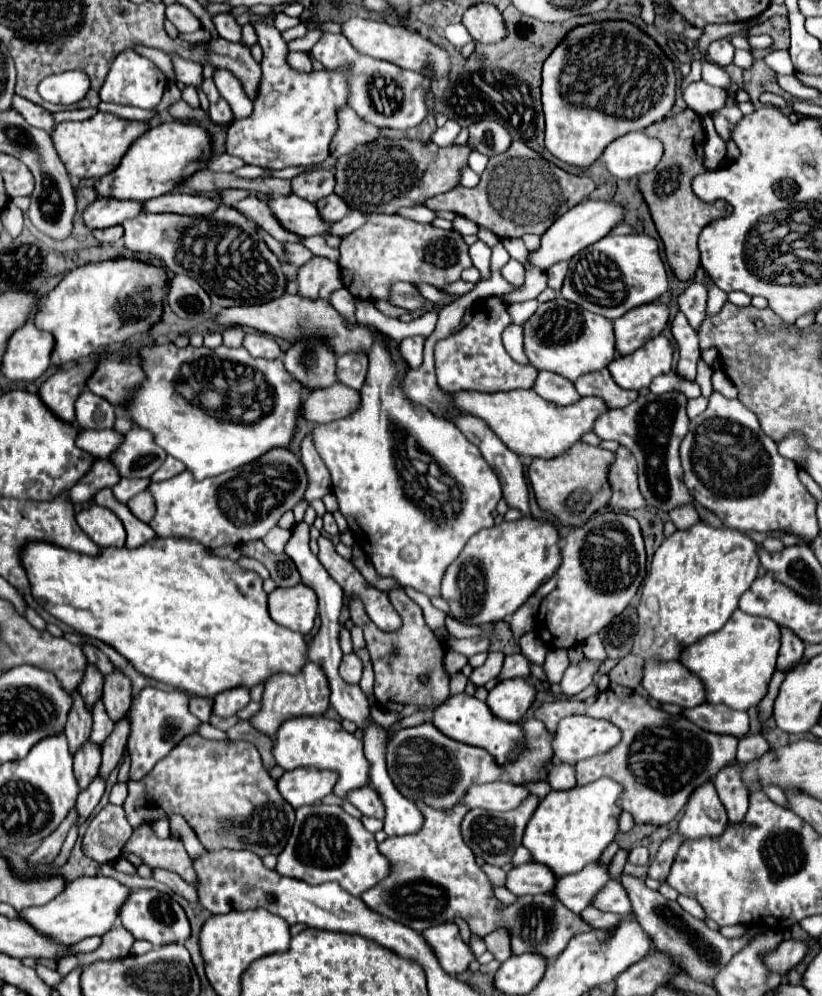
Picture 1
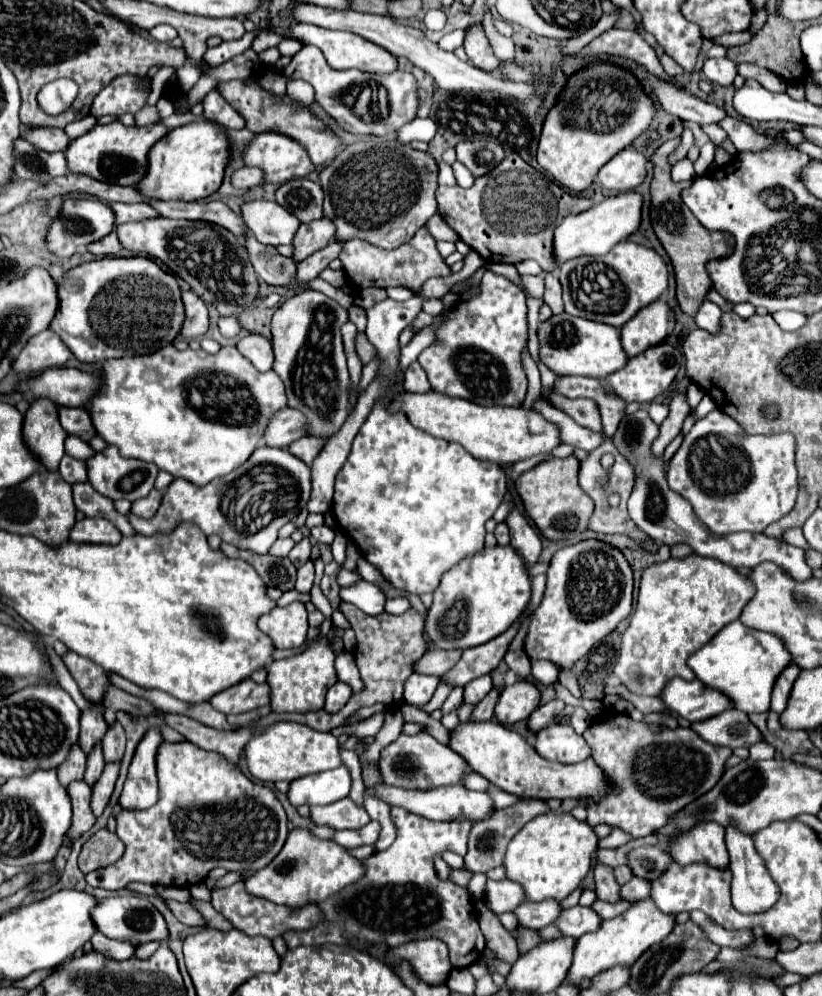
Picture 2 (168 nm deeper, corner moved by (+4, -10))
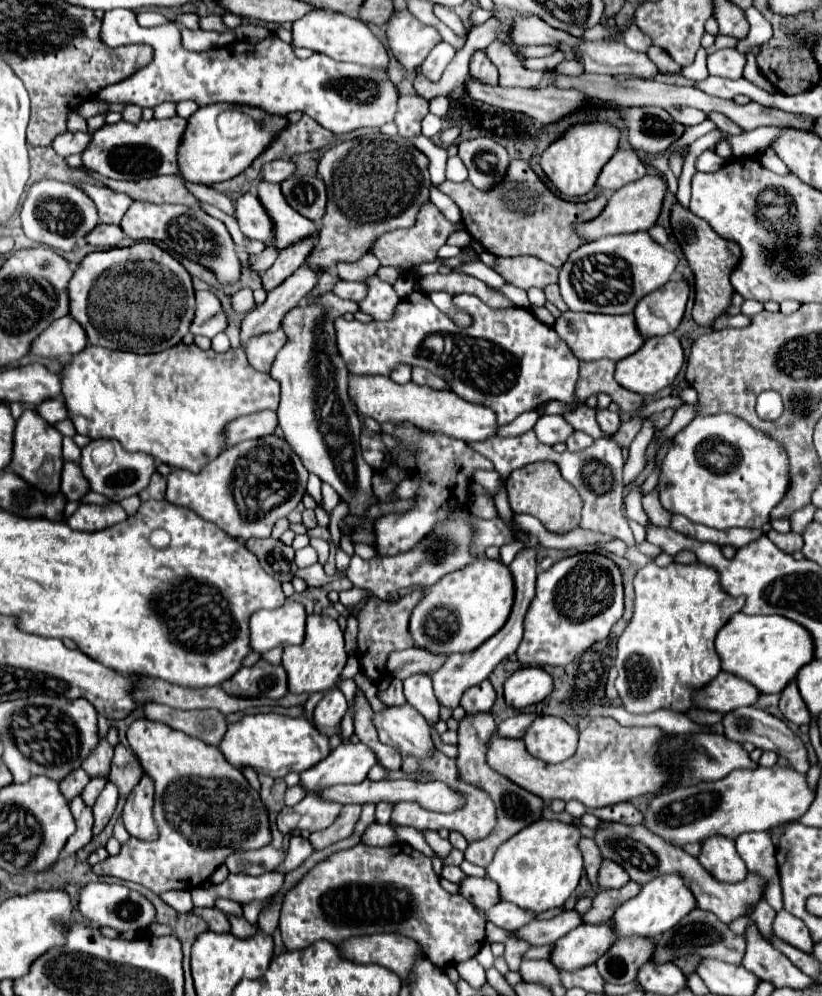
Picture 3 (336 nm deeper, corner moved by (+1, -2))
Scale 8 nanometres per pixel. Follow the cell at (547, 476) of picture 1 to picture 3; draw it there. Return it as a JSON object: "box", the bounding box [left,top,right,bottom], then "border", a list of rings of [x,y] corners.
{"box":[506,461,582,533],"border":[[[538,461],[534,465],[526,465],[516,469],[506,479],[508,501],[514,513],[528,513],[534,515],[548,531],[552,533],[568,533],[578,527],[580,513],[582,513],[582,497],[578,491],[560,475],[556,463]]]}

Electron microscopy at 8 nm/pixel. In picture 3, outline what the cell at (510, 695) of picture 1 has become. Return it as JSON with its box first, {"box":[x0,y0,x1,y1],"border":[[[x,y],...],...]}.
{"box":[504,667,552,709],"border":[[[522,667],[504,683],[504,699],[510,707],[522,709],[544,701],[552,691],[552,677],[540,667]]]}

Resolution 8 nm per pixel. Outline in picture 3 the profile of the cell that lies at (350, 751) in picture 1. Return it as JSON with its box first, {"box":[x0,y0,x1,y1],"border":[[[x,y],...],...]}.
{"box":[220,713,330,777],"border":[[[258,713],[246,715],[242,721],[228,727],[220,751],[234,767],[252,767],[256,773],[264,773],[270,777],[286,777],[296,771],[302,773],[314,763],[320,763],[330,755],[330,739],[320,733],[310,721],[304,717],[288,717],[282,713]]]}

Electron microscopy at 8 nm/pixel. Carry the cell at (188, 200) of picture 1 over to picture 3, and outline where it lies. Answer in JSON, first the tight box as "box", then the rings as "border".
{"box":[76,183,134,225],"border":[[[76,183],[76,185],[82,191],[86,191],[86,195],[90,195],[90,199],[94,199],[102,223],[116,223],[118,225],[122,221],[124,213],[128,211],[128,207],[134,203],[132,197],[128,197],[124,193],[116,193],[110,187],[90,185],[90,183]]]}

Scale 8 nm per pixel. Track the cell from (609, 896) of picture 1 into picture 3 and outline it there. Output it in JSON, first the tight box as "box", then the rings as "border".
{"box":[514,909,584,945],"border":[[[576,909],[570,911],[562,911],[560,915],[542,921],[542,919],[534,919],[532,923],[528,923],[526,927],[520,927],[518,931],[514,931],[520,939],[528,941],[530,945],[550,945],[556,939],[560,939],[562,935],[566,935],[568,931],[576,929],[578,925],[582,925],[584,919]]]}

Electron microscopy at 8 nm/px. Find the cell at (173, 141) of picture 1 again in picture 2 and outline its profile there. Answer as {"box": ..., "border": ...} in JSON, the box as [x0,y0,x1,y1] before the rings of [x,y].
{"box":[137,121,231,201],"border":[[[193,121],[189,125],[173,129],[161,139],[149,153],[149,173],[137,185],[137,189],[151,199],[177,199],[177,201],[199,201],[215,193],[229,165],[231,143],[227,133],[209,121]]]}

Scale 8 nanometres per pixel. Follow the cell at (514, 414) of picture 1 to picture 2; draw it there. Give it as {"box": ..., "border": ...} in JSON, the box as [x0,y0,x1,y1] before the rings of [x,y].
{"box":[389,391,559,465],"border":[[[429,391],[429,393],[423,393],[423,395],[421,393],[401,393],[401,395],[391,399],[389,411],[391,413],[403,411],[413,427],[423,429],[429,435],[435,435],[439,439],[461,443],[473,457],[479,457],[479,459],[485,459],[485,461],[491,461],[491,463],[497,463],[497,465],[517,463],[517,461],[533,457],[533,455],[543,455],[543,453],[549,453],[553,447],[559,445],[557,427],[553,423],[545,421],[543,415],[539,415],[537,411],[525,411],[523,407],[481,407],[481,405],[471,403],[467,399],[453,399],[449,395]]]}

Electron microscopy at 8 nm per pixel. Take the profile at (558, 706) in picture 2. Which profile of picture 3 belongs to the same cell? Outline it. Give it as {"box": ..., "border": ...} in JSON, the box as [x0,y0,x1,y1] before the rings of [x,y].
{"box":[498,713,538,739],"border":[[[520,713],[520,715],[514,715],[514,717],[510,717],[510,719],[506,719],[504,723],[498,725],[498,735],[518,739],[518,737],[522,737],[526,733],[526,729],[534,723],[536,717],[538,717],[538,713]]]}

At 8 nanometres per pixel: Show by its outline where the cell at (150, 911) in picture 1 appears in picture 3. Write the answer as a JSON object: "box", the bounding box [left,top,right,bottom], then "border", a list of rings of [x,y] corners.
{"box":[78,883,156,933],"border":[[[88,883],[80,891],[78,911],[96,923],[98,927],[112,927],[118,933],[124,931],[146,931],[156,921],[156,909],[154,905],[140,895],[138,891],[130,891],[124,885],[108,885],[108,883]]]}

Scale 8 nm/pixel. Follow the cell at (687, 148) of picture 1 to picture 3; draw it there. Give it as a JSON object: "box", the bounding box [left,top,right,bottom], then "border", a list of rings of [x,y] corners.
{"box":[670,201,740,327],"border":[[[678,201],[674,203],[670,211],[670,227],[680,243],[684,257],[694,273],[694,289],[696,289],[696,299],[692,307],[692,317],[698,325],[708,327],[720,313],[726,311],[732,299],[732,285],[730,285],[730,271],[736,267],[740,259],[740,245],[736,241],[724,239],[718,233],[712,231],[712,227],[700,219],[698,215],[692,215],[688,209],[684,209]]]}

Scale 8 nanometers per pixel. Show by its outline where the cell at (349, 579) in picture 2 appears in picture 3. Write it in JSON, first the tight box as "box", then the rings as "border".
{"box":[328,519,474,601],"border":[[[450,519],[450,523],[442,523],[442,527],[438,527],[438,531],[434,535],[430,535],[430,539],[424,539],[420,543],[420,547],[414,547],[414,551],[408,551],[406,555],[394,555],[394,557],[382,557],[378,555],[372,561],[364,561],[358,555],[354,555],[350,559],[350,565],[346,571],[336,571],[328,581],[336,581],[340,577],[346,577],[354,587],[362,589],[370,589],[374,591],[376,597],[390,601],[390,595],[398,593],[404,587],[410,585],[434,585],[438,579],[442,579],[446,573],[462,569],[464,565],[472,563],[474,557],[466,551],[466,535],[470,535],[470,527],[466,527],[466,523],[454,523],[454,519]]]}

